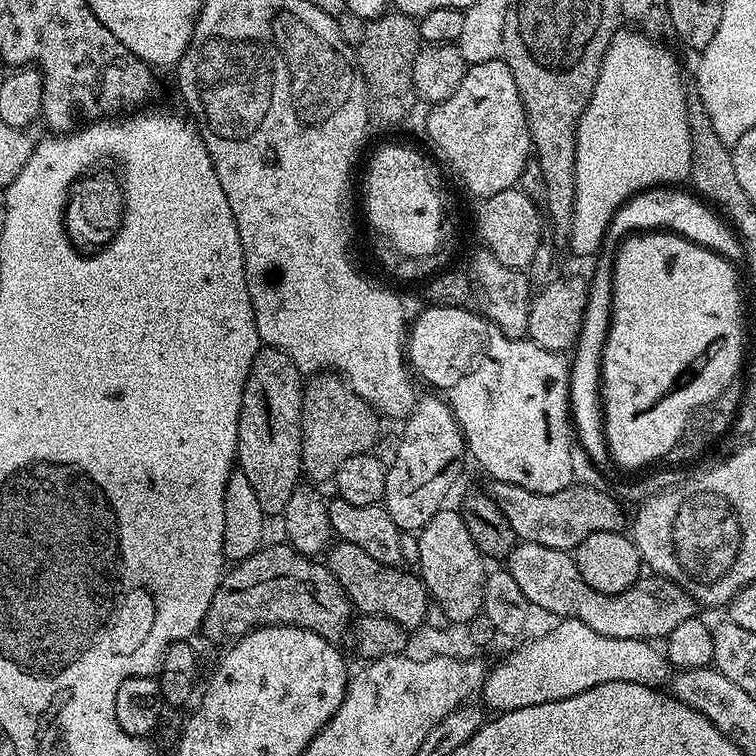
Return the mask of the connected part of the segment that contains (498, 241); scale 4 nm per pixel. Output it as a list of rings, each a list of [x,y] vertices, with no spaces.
[[[519,187],[507,188],[493,196],[485,196],[479,201],[480,209],[476,212],[476,232],[481,236],[483,247],[492,251],[498,258],[498,262],[502,262],[511,268],[521,270],[527,269],[531,260],[534,258],[535,250],[542,239],[540,233],[540,216],[542,220],[542,212],[538,209],[537,201],[532,200],[524,192],[520,191]]]

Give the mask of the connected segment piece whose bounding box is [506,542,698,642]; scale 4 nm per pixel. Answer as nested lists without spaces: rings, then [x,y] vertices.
[[[517,543],[510,555],[506,558],[506,571],[522,586],[522,594],[526,594],[529,604],[533,609],[549,612],[552,618],[567,618],[586,622],[590,630],[598,630],[598,634],[606,634],[610,638],[638,638],[639,640],[659,641],[669,636],[672,630],[681,626],[682,622],[695,617],[698,612],[696,599],[682,586],[678,586],[673,580],[655,574],[641,575],[639,580],[626,590],[618,594],[602,594],[590,586],[582,578],[582,574],[576,565],[575,555],[562,549],[551,549],[549,546],[536,544]]]

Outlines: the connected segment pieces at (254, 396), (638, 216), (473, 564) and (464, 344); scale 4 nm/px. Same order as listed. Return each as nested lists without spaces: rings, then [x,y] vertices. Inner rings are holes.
[[[261,347],[250,366],[238,418],[238,471],[246,474],[266,514],[283,513],[290,494],[302,480],[302,404],[305,389],[302,374],[282,350]]]
[[[657,186],[633,196],[630,206],[624,204],[620,208],[623,212],[628,212],[628,226],[638,226],[641,230],[667,230],[675,235],[684,236],[695,244],[701,244],[711,252],[717,252],[722,258],[733,262],[743,261],[743,246],[733,229],[703,199],[676,191],[680,190]]]
[[[441,508],[418,533],[418,575],[427,586],[429,597],[445,611],[451,623],[464,626],[482,612],[486,560],[481,556],[474,538],[470,538],[463,515],[459,511],[451,512],[450,508]]]
[[[435,306],[425,307],[425,312],[421,314],[420,317],[417,318],[416,321],[411,321],[410,331],[406,336],[406,356],[410,361],[411,367],[414,369],[416,367],[416,372],[421,376],[422,379],[425,380],[428,384],[433,384],[436,389],[439,390],[446,397],[448,405],[452,408],[452,412],[456,416],[457,422],[460,424],[460,429],[464,432],[464,442],[467,448],[467,451],[470,453],[471,459],[472,456],[477,460],[478,463],[481,464],[482,467],[485,468],[486,471],[492,475],[491,479],[493,481],[501,480],[502,482],[506,482],[507,484],[513,484],[514,486],[522,486],[526,490],[534,490],[538,494],[557,494],[560,490],[566,490],[568,487],[574,484],[574,478],[572,478],[572,444],[574,448],[574,425],[572,423],[572,418],[570,415],[570,397],[568,395],[568,369],[570,367],[569,361],[565,359],[563,355],[559,352],[551,352],[550,350],[546,350],[542,346],[538,346],[534,343],[533,340],[523,339],[523,340],[515,340],[514,338],[506,338],[506,334],[502,334],[502,330],[498,327],[497,324],[493,324],[491,320],[488,319],[487,316],[481,314],[479,311],[473,310],[473,312],[468,312],[469,309],[467,307],[463,308],[438,308]]]

